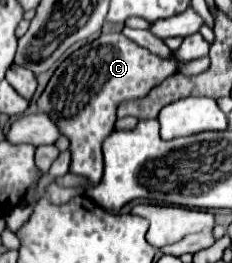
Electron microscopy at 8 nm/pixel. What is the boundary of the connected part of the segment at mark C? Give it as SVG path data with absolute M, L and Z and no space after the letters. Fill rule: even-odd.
M100 34L90 44L72 52L52 74L48 86L36 100L38 110L48 114L58 126L60 134L70 140L70 172L86 176L90 186L98 184L102 178L102 142L114 132L116 110L122 102L146 96L154 86L158 86L168 76L176 74L178 62L188 62L194 58L208 56L210 44L202 34L186 36L182 46L174 52L174 58L158 58L146 48L126 40L120 34Z

